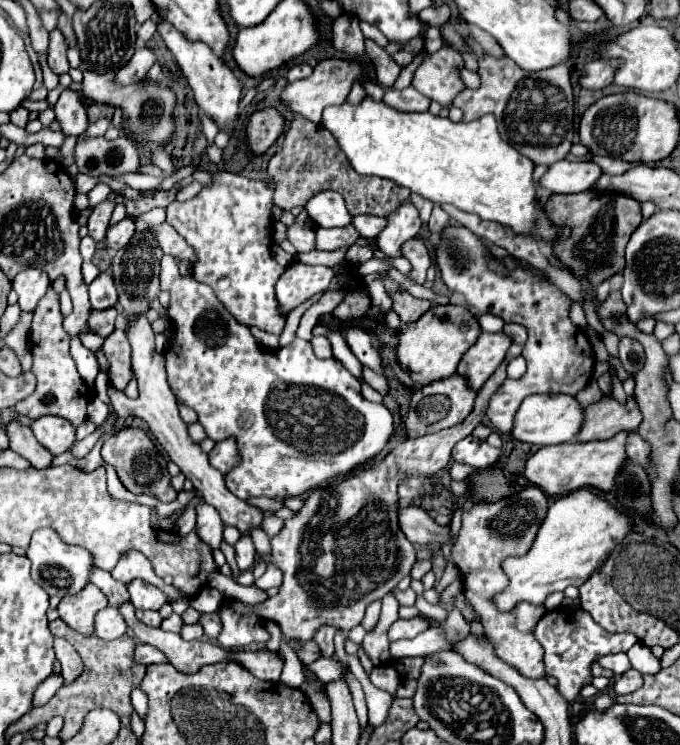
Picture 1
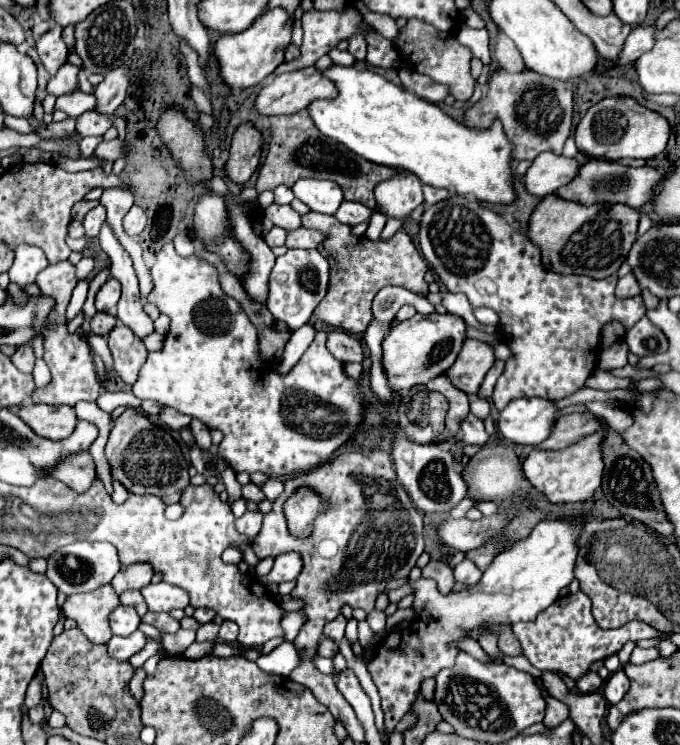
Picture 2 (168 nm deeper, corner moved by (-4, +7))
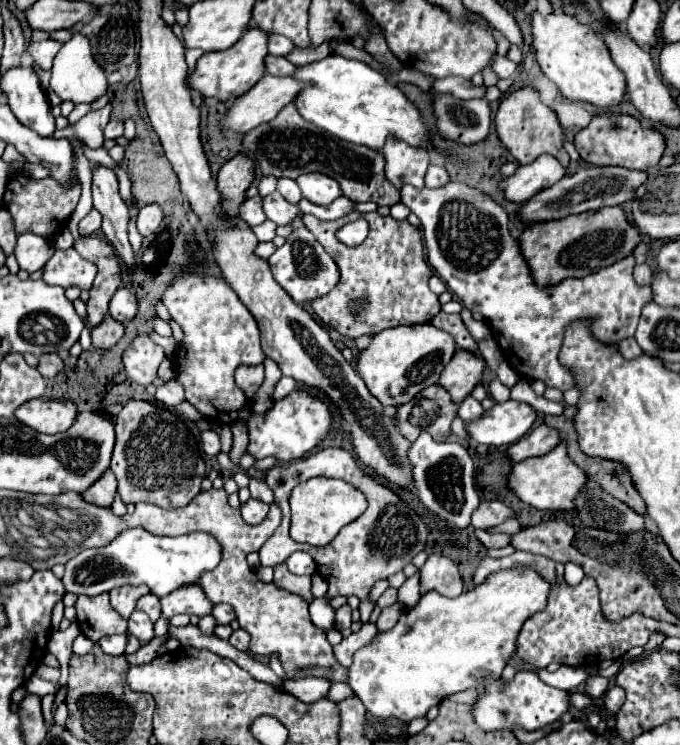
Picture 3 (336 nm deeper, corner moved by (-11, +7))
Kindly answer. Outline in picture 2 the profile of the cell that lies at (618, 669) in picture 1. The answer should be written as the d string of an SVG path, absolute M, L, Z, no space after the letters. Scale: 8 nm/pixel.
M636 647L634 653L632 653L632 657L630 657L630 663L644 663L644 661L652 661L656 657L660 657L658 647L650 647L650 649L638 649Z

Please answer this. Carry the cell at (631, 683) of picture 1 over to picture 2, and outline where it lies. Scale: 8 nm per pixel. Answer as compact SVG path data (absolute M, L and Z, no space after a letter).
M614 671L608 679L606 679L606 685L604 685L604 697L610 705L618 703L624 693L628 691L628 677L624 675L624 671Z

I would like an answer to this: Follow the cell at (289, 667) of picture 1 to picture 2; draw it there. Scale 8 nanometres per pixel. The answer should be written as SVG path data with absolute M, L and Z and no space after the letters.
M286 613L284 615L284 619L282 619L282 629L284 629L284 633L286 633L286 641L294 641L296 639L296 635L298 635L298 631L304 627L304 623L306 623L306 617L300 613Z

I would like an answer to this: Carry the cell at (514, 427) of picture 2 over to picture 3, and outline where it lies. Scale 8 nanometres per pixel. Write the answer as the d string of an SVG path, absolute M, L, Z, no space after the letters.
M505 401L497 403L493 409L485 411L485 415L467 425L471 439L501 447L517 443L523 435L527 435L537 421L537 411L521 401Z

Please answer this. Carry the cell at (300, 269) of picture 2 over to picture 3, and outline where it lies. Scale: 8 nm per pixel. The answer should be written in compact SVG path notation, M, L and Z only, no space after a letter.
M301 217L293 221L295 233L287 237L285 245L279 247L271 257L269 257L269 267L273 273L273 279L291 295L291 299L299 305L307 305L323 295L327 295L339 281L339 269L335 261L325 253L325 249L317 243L317 239L305 229Z

